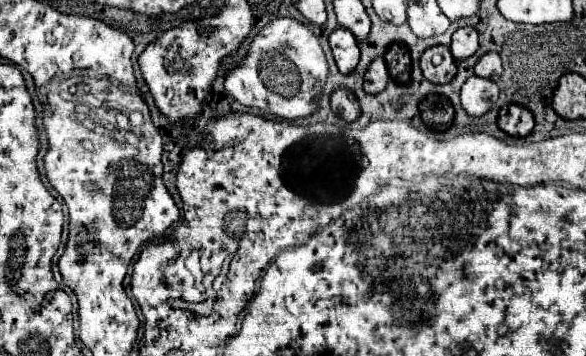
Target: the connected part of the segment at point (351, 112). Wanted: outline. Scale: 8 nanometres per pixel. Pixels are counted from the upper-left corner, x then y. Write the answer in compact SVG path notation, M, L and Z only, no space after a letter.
M338 89L330 99L332 111L346 123L354 123L360 117L360 103L348 89Z

